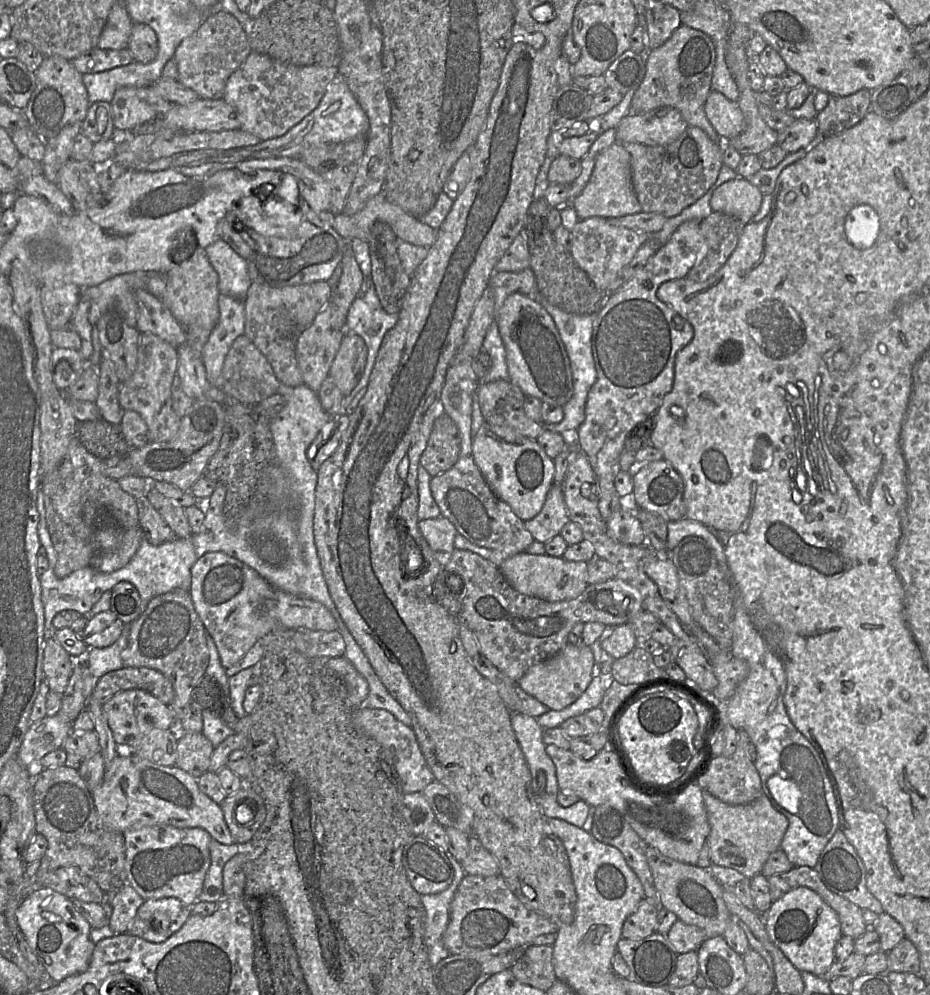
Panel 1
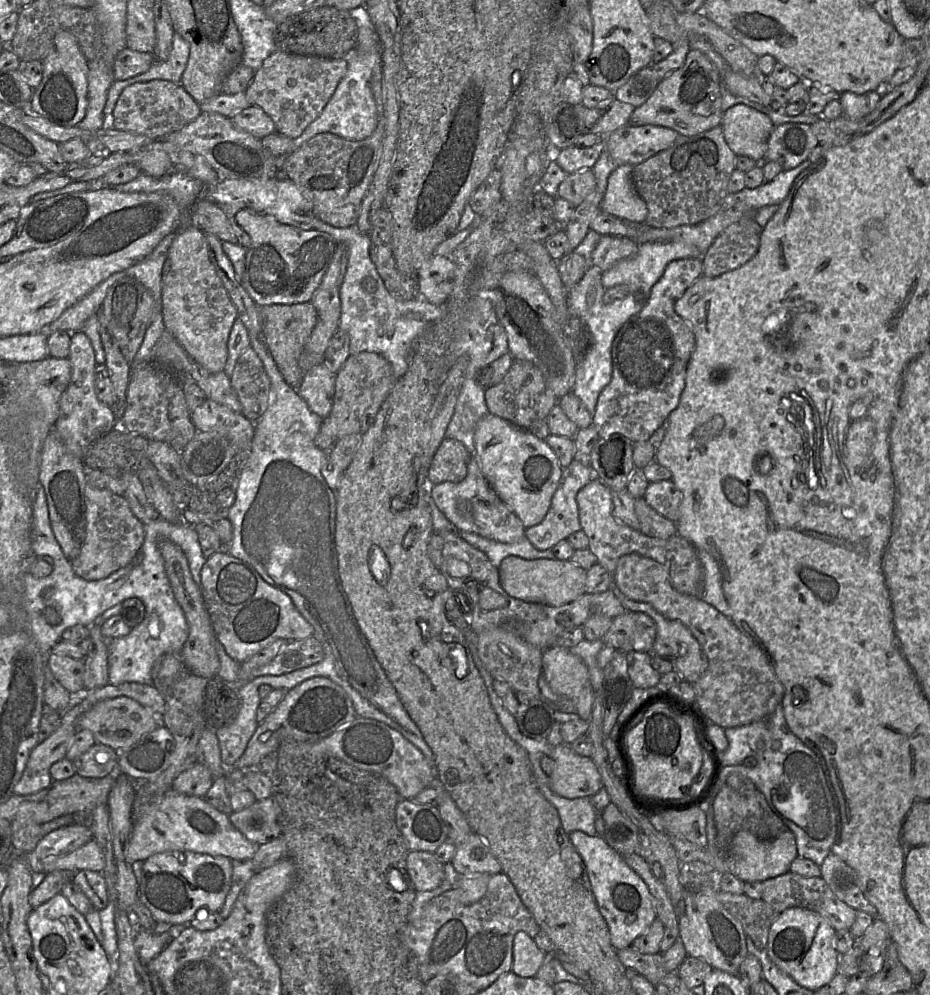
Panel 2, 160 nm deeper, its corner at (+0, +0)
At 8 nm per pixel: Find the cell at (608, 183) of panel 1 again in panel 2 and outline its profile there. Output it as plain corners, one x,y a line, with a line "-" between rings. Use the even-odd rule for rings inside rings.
619,164
611,172
600,203
600,211
621,220
640,224
645,222
648,209
635,189
633,169
629,164

